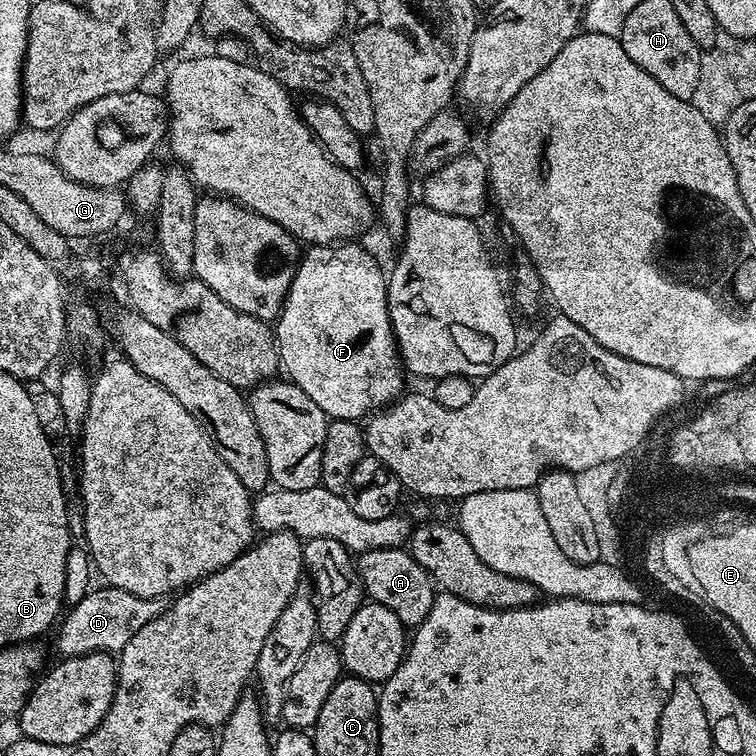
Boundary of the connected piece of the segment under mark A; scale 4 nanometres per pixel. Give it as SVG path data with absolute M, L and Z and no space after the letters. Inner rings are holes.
M399 547L361 552L355 565L356 571L360 573L360 581L364 583L367 599L394 610L404 625L418 625L424 621L426 614L430 614L430 606L434 606L438 592L432 577L413 558L411 551Z

